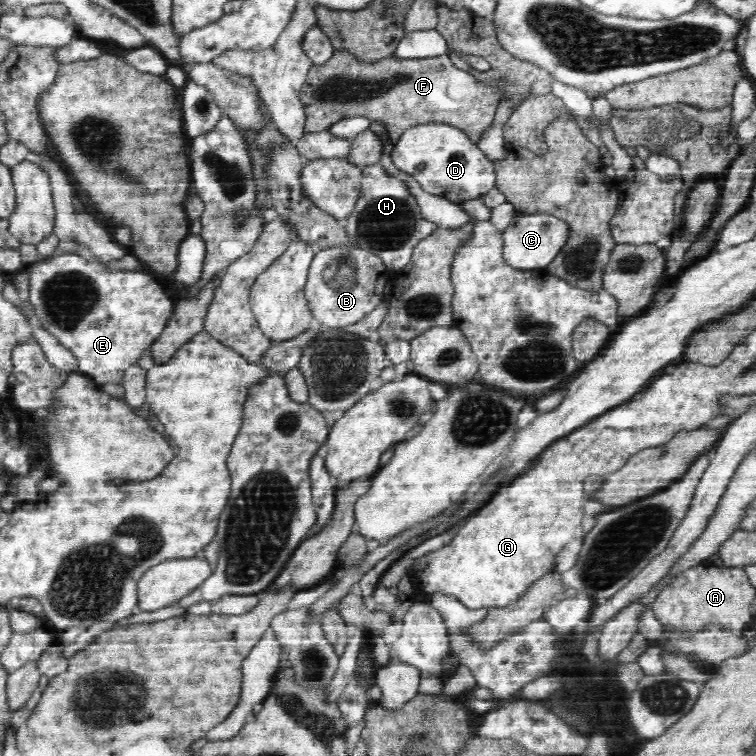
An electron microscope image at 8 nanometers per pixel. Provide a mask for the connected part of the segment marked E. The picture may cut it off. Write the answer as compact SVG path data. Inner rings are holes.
M72 252L29 265L28 297L34 307L34 321L52 333L64 348L76 356L78 372L98 386L112 382L120 384L126 370L137 364L146 348L163 333L168 318L172 317L173 304L162 283L144 271L115 270L100 259L86 259Z

